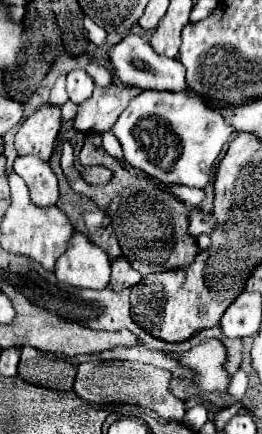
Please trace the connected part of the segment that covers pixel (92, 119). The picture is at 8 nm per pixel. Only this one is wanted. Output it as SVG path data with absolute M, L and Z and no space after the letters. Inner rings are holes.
M118 83L110 87L96 87L92 97L78 105L74 127L80 131L106 131L114 125L122 107L143 90L138 87L122 87Z

